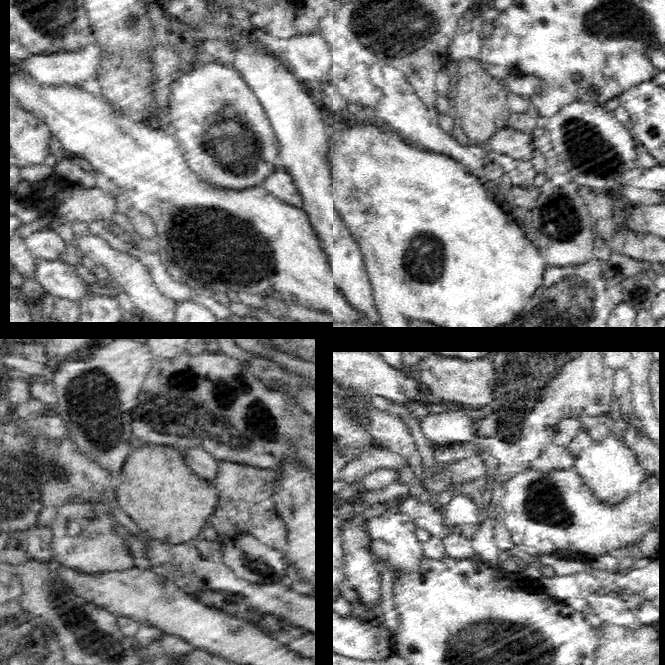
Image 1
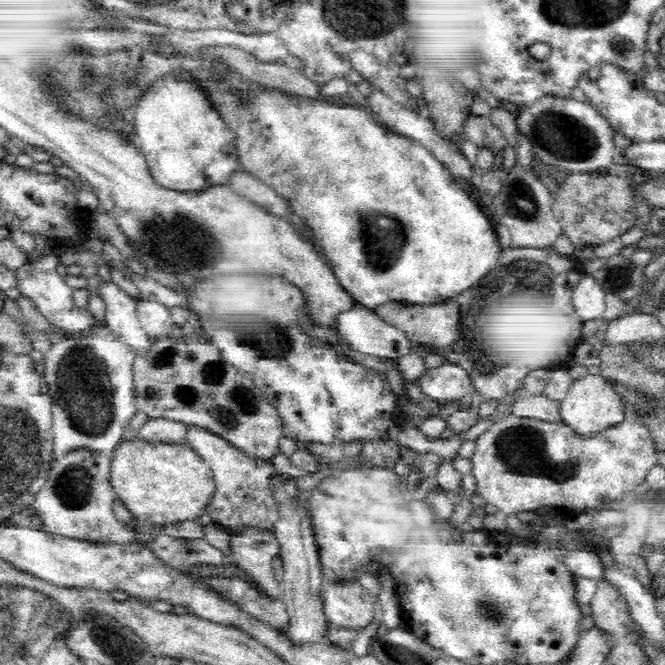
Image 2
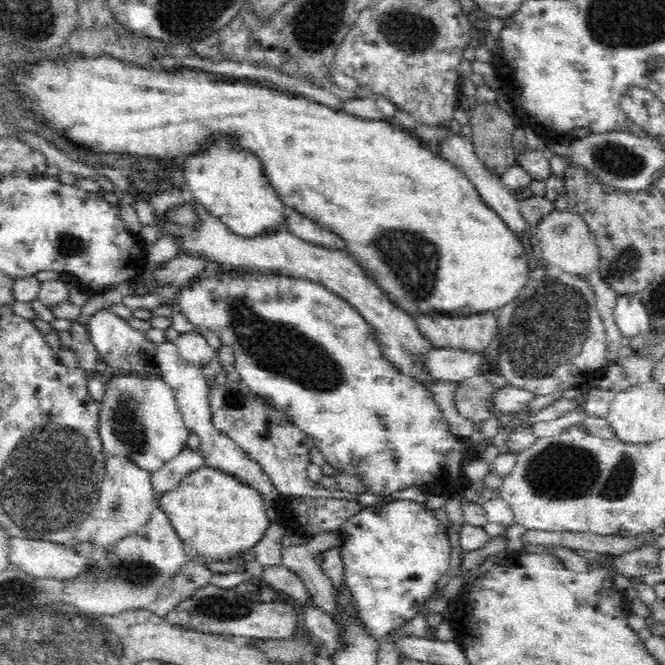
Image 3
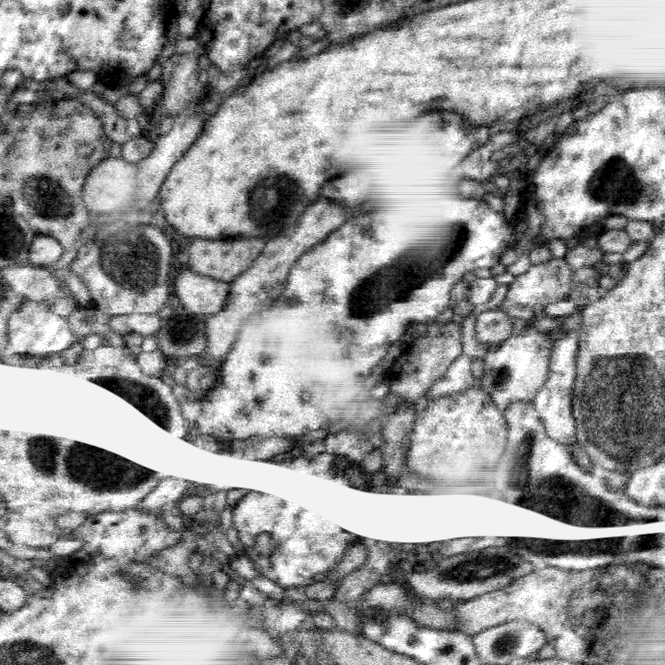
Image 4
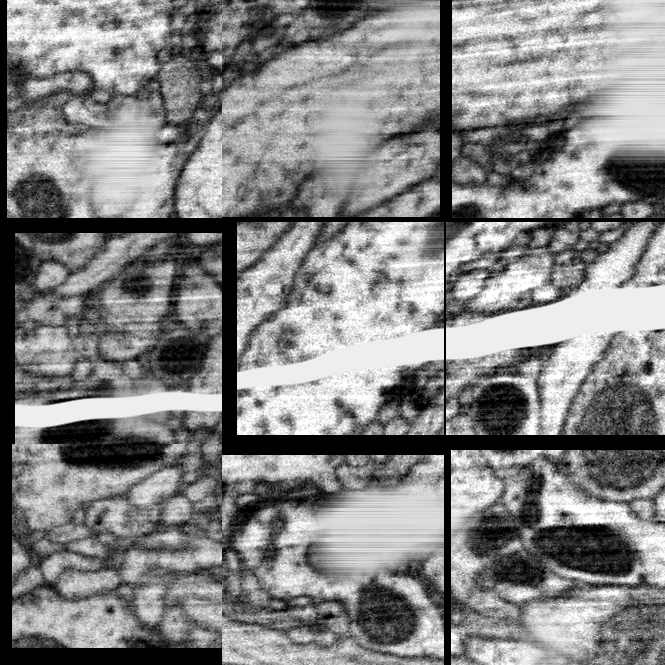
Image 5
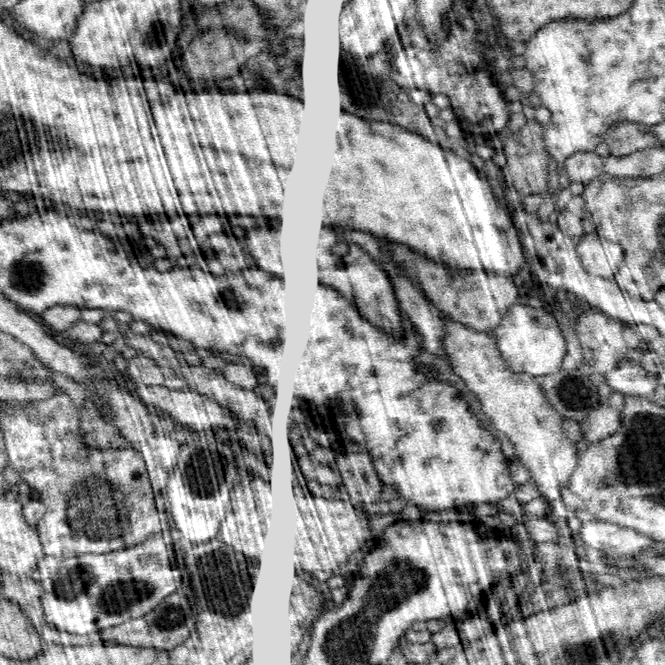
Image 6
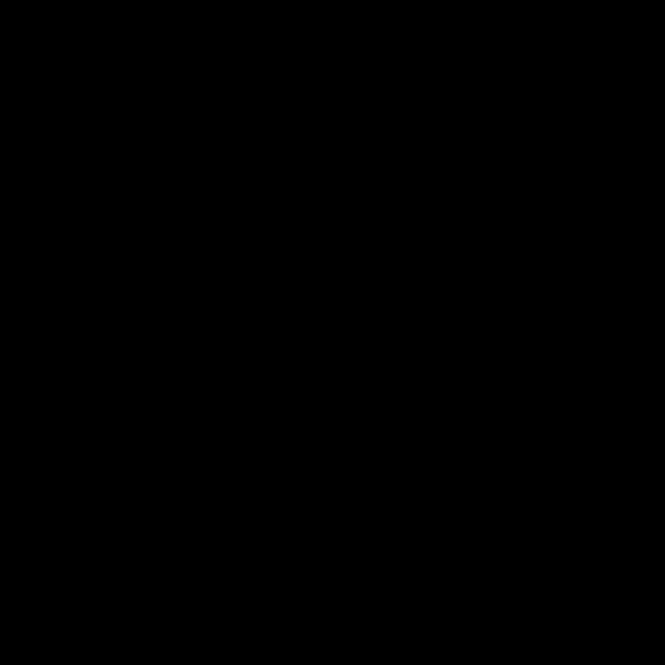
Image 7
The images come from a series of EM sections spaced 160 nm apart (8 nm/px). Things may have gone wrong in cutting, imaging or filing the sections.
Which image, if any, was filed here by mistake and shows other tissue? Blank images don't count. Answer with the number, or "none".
none

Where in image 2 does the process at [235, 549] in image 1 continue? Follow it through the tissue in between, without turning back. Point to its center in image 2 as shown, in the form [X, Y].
[252, 549]

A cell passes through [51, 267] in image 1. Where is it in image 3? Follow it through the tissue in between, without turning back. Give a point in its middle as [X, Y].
[121, 349]

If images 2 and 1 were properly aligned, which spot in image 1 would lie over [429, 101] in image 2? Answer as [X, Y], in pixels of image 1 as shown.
[466, 118]

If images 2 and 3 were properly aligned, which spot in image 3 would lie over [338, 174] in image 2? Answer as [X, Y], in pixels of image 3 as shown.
[379, 199]

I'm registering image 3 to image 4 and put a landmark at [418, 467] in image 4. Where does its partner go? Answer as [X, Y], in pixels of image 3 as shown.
[264, 542]

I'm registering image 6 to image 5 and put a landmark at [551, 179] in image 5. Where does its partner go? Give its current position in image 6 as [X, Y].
[130, 274]

